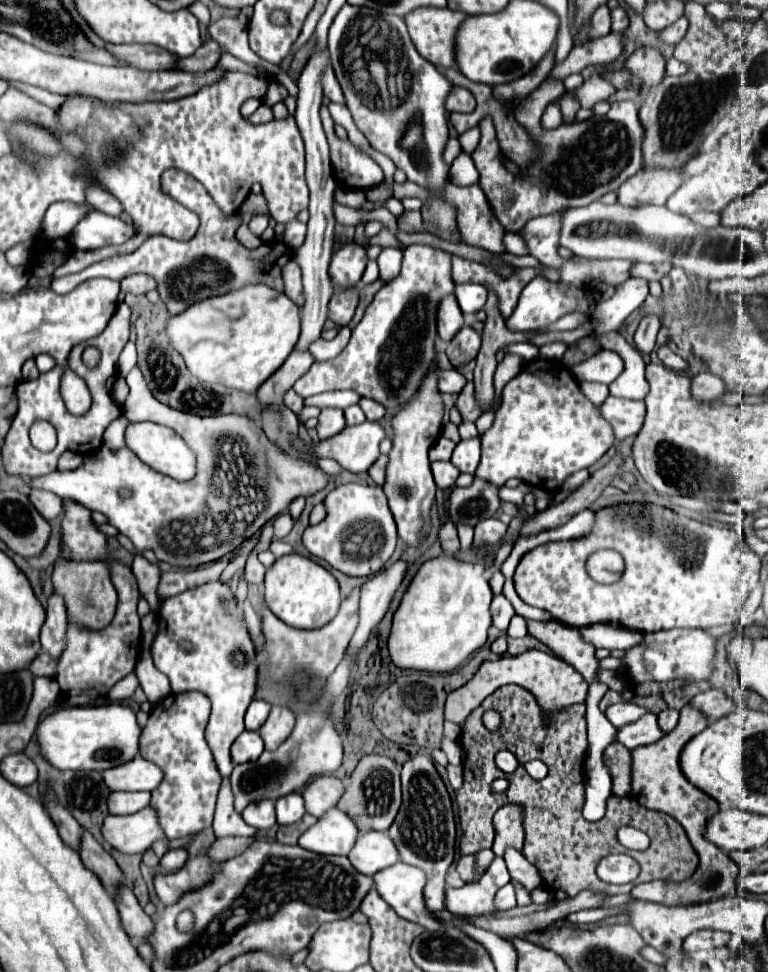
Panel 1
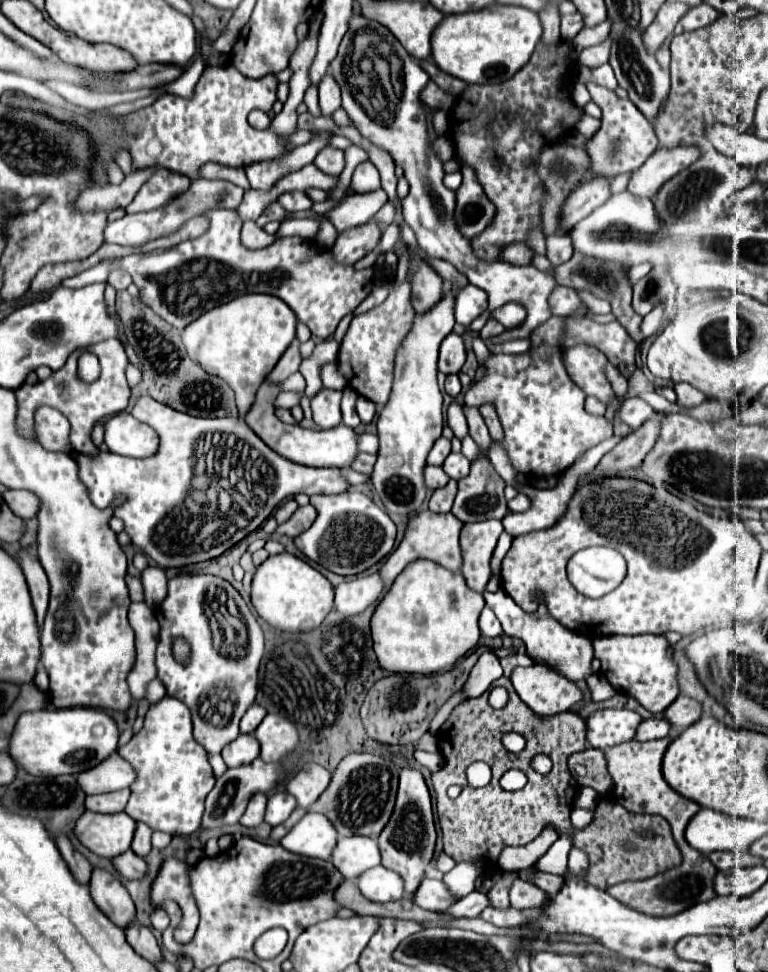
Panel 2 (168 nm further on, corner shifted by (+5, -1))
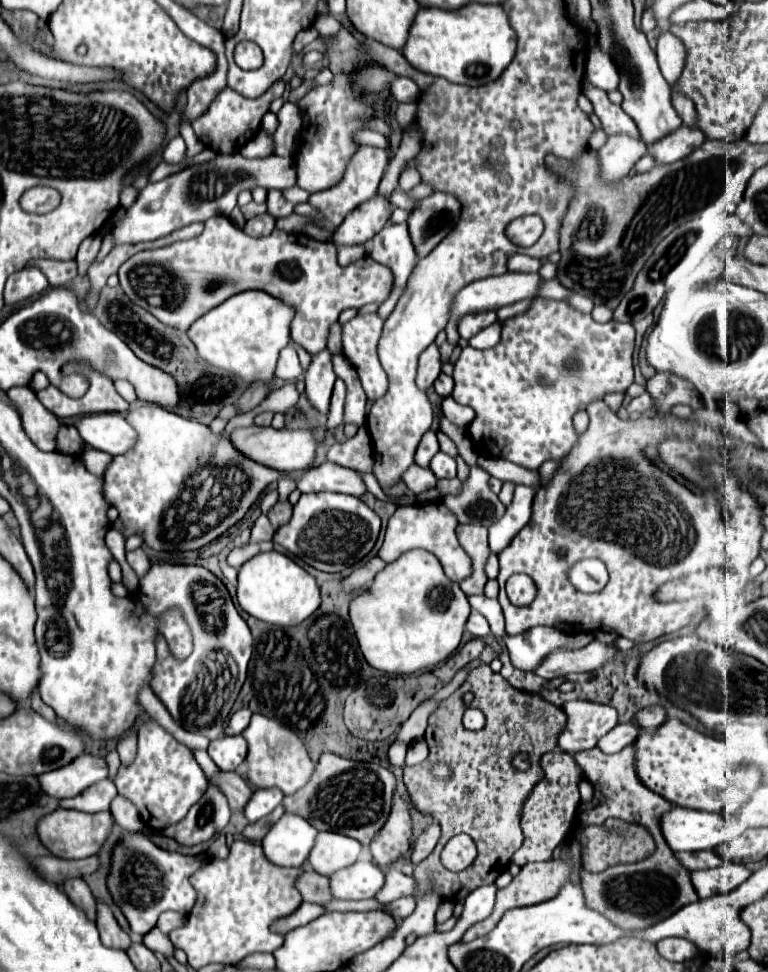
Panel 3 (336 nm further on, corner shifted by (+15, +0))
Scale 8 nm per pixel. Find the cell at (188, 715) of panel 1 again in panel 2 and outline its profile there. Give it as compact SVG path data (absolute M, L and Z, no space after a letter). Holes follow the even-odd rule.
M162 697L152 703L142 731L130 739L128 745L118 749L136 771L134 785L130 785L130 801L126 813L150 825L154 831L164 831L170 835L192 835L200 829L200 819L204 813L204 799L214 787L214 773L208 763L208 753L192 737L190 709L174 699Z

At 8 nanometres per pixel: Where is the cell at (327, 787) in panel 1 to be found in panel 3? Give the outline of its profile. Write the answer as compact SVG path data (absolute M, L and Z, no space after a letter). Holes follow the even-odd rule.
M254 714L250 720L250 726L242 732L242 736L248 742L248 756L246 756L248 778L256 788L276 786L288 796L288 794L298 792L302 786L306 786L306 782L310 780L314 772L314 762L310 760L304 744L298 738L290 738L290 736L296 736L290 728L284 728L284 724L264 714Z

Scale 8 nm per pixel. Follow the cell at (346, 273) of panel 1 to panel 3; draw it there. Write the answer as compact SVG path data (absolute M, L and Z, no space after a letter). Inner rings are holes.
M374 196L346 216L346 220L334 230L334 242L342 246L364 244L386 226L388 218L388 200Z

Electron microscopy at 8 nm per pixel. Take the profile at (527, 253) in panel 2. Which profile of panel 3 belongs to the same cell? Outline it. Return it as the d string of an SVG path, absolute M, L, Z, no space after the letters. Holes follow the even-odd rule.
M512 254L508 258L508 270L510 272L538 272L540 260L526 256L526 254Z

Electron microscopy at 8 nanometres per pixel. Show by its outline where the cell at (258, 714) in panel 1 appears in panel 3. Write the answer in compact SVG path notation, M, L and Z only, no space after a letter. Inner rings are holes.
M240 708L238 712L234 712L232 716L230 716L230 720L228 720L228 726L226 726L226 734L228 736L232 736L232 734L242 734L242 730L250 724L250 716L252 716L252 712L248 710L248 708Z

